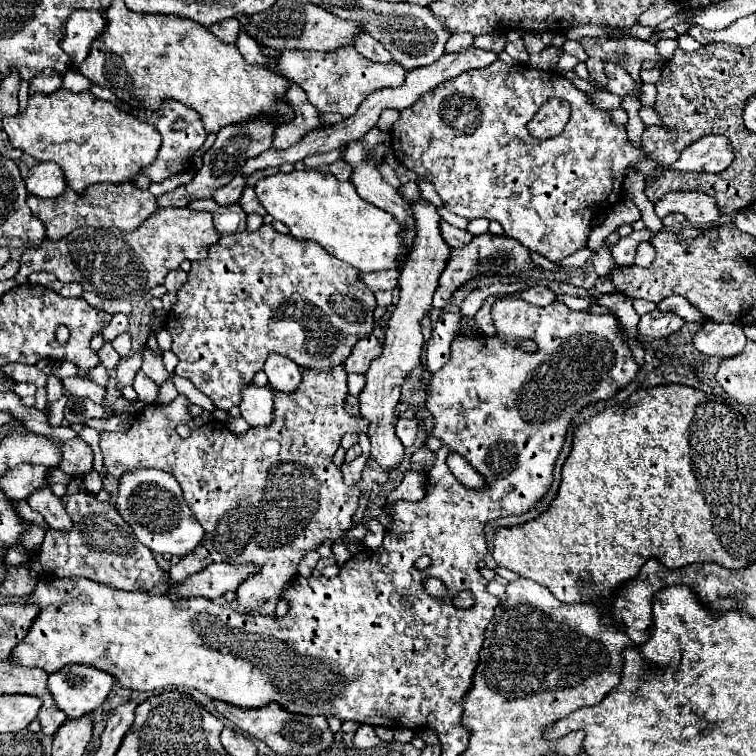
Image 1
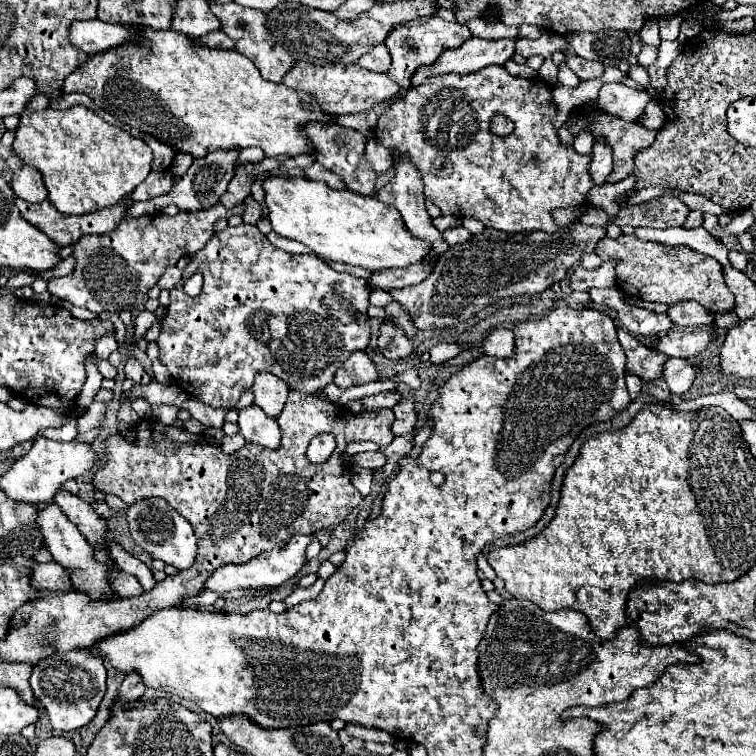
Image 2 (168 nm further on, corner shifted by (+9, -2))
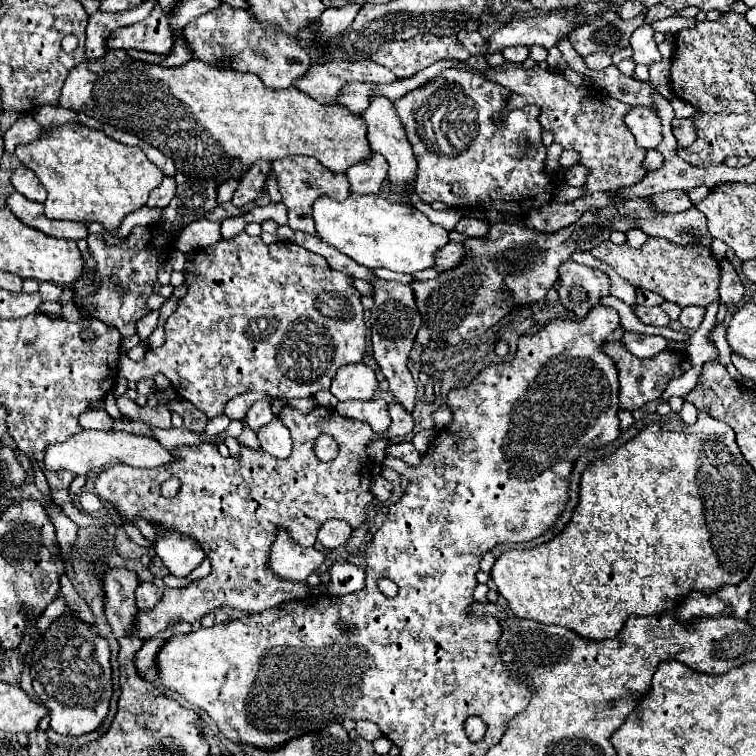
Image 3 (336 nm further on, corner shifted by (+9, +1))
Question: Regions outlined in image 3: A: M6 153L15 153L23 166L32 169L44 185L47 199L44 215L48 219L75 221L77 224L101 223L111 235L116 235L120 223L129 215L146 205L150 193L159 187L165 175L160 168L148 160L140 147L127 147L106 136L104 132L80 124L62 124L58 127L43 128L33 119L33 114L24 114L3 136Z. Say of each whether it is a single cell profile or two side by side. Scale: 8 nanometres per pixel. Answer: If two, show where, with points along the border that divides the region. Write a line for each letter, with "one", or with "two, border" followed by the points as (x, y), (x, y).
A: two, border (43, 128), (40, 136), (29, 143), (20, 144), (14, 150), (15, 152)

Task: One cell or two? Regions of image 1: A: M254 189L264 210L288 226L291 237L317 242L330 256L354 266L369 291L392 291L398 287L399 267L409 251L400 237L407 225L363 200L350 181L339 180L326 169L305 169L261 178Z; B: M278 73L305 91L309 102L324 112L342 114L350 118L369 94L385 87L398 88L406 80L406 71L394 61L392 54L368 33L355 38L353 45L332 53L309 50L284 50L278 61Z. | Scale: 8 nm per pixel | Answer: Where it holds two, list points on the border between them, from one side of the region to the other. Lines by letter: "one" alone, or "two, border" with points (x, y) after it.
A: two, border (398, 268), (379, 270), (360, 273)
B: two, border (353, 45), (363, 56), (371, 61), (380, 63), (393, 61)

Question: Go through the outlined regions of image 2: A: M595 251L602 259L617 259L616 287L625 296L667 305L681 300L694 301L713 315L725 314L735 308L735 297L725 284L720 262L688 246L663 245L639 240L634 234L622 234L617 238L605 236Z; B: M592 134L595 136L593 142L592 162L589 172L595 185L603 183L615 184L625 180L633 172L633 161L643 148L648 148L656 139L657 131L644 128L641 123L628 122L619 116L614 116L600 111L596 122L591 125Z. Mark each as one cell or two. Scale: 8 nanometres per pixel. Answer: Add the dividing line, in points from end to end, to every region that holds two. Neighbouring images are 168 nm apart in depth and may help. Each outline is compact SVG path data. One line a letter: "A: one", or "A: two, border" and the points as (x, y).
A: one
B: two, border (595, 137), (601, 136), (611, 147), (613, 167), (607, 176), (607, 182)

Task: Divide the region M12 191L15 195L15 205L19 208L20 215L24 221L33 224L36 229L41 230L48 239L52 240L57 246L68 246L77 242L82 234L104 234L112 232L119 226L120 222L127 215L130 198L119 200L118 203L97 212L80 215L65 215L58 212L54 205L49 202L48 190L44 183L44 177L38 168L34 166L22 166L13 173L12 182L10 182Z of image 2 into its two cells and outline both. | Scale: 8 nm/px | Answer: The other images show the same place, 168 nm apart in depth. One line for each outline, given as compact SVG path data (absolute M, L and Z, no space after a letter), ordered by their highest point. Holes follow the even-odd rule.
M24 165L16 170L10 185L15 197L26 200L26 202L42 203L43 200L48 199L44 177L34 166Z
M15 197L15 205L19 208L20 215L24 218L24 221L33 224L36 229L41 230L48 239L52 240L53 244L59 247L76 243L82 234L104 234L112 232L125 219L129 202L130 198L124 198L123 200L119 200L118 203L107 206L107 208L102 208L102 210L97 212L65 215L62 212L58 212L55 206L49 202L49 199L43 200L42 203L32 203Z

